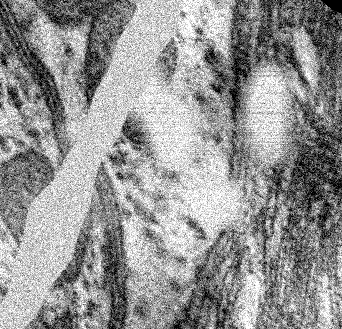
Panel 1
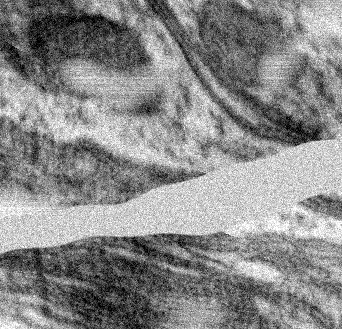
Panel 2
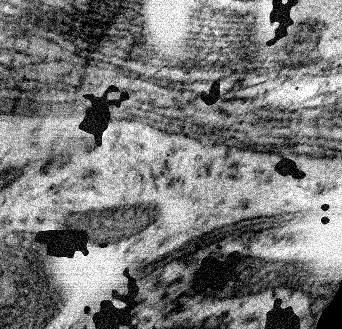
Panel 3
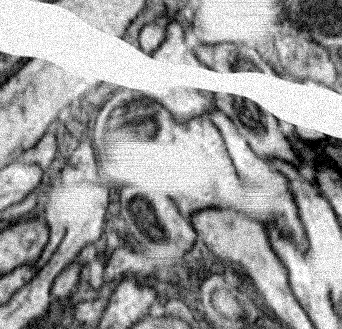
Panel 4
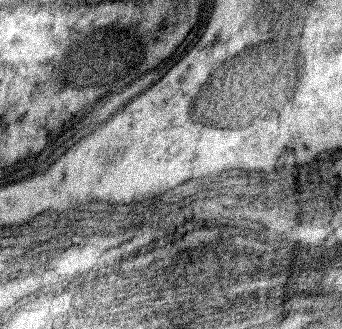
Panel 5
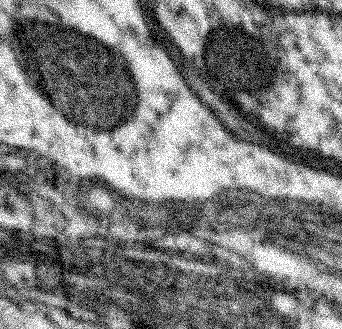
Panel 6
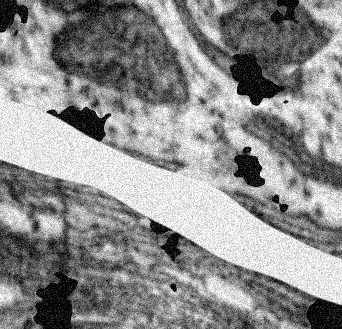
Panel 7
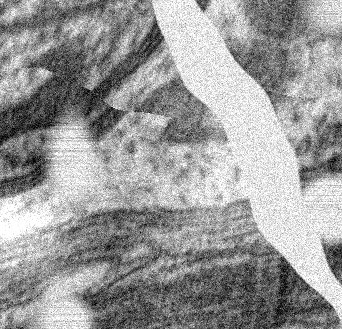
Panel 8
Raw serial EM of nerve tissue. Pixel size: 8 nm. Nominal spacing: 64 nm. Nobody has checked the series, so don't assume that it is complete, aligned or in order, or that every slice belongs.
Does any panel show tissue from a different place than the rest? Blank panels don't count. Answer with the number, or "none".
4

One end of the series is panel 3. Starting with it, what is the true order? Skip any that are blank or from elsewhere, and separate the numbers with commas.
3, 8, 1, 7, 5, 2, 6

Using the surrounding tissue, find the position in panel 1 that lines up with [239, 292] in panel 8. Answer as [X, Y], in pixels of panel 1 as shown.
[326, 167]

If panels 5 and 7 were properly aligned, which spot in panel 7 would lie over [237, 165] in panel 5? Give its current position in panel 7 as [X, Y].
[134, 143]

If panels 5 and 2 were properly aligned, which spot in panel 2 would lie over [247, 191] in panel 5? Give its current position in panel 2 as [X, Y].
[73, 175]

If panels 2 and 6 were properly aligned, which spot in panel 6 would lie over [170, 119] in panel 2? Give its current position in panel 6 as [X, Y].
[147, 126]

